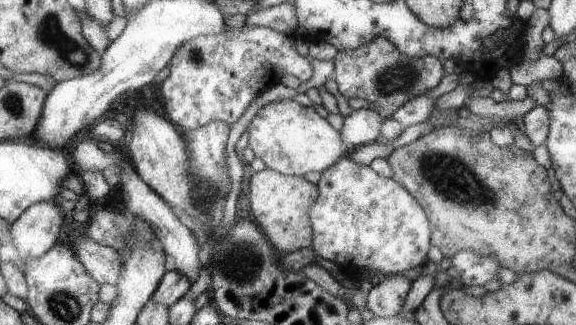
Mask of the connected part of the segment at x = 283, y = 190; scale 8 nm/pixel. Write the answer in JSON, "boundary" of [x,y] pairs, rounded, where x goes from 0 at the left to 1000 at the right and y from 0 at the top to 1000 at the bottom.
{"boundary":[[[460,517],[434,548],[434,640],[469,742],[491,785],[523,766],[536,766],[545,748],[545,708],[538,674],[538,646],[556,606],[550,566],[533,548],[502,542]]]}

